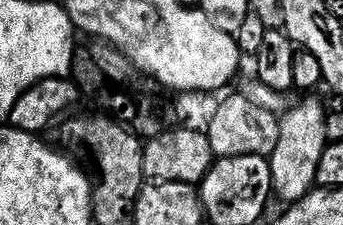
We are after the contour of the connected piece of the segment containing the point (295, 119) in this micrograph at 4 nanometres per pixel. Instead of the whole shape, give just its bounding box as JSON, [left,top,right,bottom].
[272,99,326,201]

